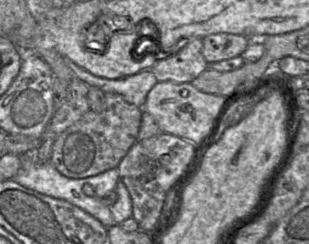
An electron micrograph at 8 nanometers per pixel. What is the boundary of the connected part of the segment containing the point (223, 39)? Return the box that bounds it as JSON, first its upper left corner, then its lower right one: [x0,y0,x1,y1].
[202,33,250,63]

